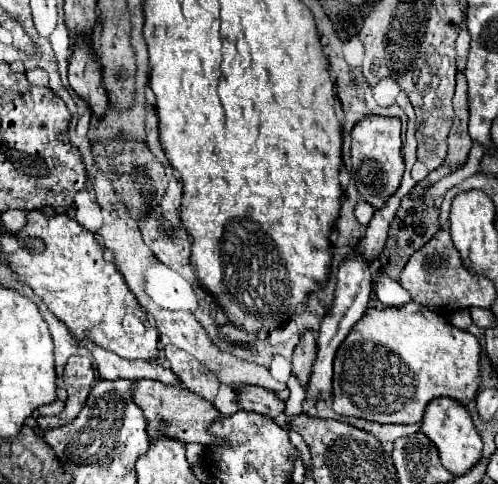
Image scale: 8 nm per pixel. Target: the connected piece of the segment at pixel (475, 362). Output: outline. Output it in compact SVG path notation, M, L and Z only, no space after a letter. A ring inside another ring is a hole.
M416 302L406 304L406 308L374 306L354 324L350 336L346 336L336 352L332 410L342 416L358 416L380 424L418 424L434 398L448 396L468 406L478 394L480 380L480 344L474 334L452 326L444 316Z

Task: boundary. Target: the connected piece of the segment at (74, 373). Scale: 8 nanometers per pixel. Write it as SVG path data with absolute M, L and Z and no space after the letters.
M72 356L66 364L64 370L64 384L66 384L66 392L68 392L68 400L66 406L62 410L62 414L58 416L40 416L38 424L42 428L56 428L62 424L68 424L70 420L74 420L78 416L78 412L84 408L86 398L90 394L90 388L96 380L94 368L90 358L84 356Z

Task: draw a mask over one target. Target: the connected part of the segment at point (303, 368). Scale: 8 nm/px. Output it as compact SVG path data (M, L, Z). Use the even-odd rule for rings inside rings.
M308 332L306 336L302 336L302 344L298 344L292 356L292 374L304 388L308 386L314 360L316 360L316 336Z

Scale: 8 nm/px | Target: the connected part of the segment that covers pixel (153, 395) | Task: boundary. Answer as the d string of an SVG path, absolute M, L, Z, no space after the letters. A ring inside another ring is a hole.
M134 380L132 386L132 400L142 408L144 418L146 418L146 432L150 440L158 438L158 432L166 438L180 440L184 444L188 442L198 442L204 446L212 446L214 440L210 440L210 434L206 428L220 416L220 412L214 408L214 404L206 402L198 394L190 390L182 390L176 386L166 386L156 380Z

